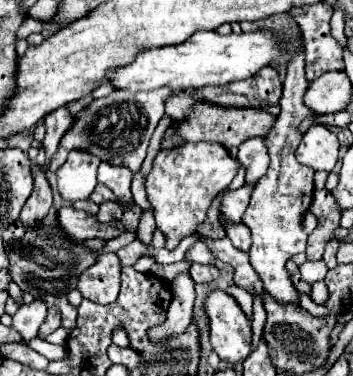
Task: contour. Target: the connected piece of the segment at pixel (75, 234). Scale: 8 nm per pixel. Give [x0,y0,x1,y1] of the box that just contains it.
[56,207,124,239]

